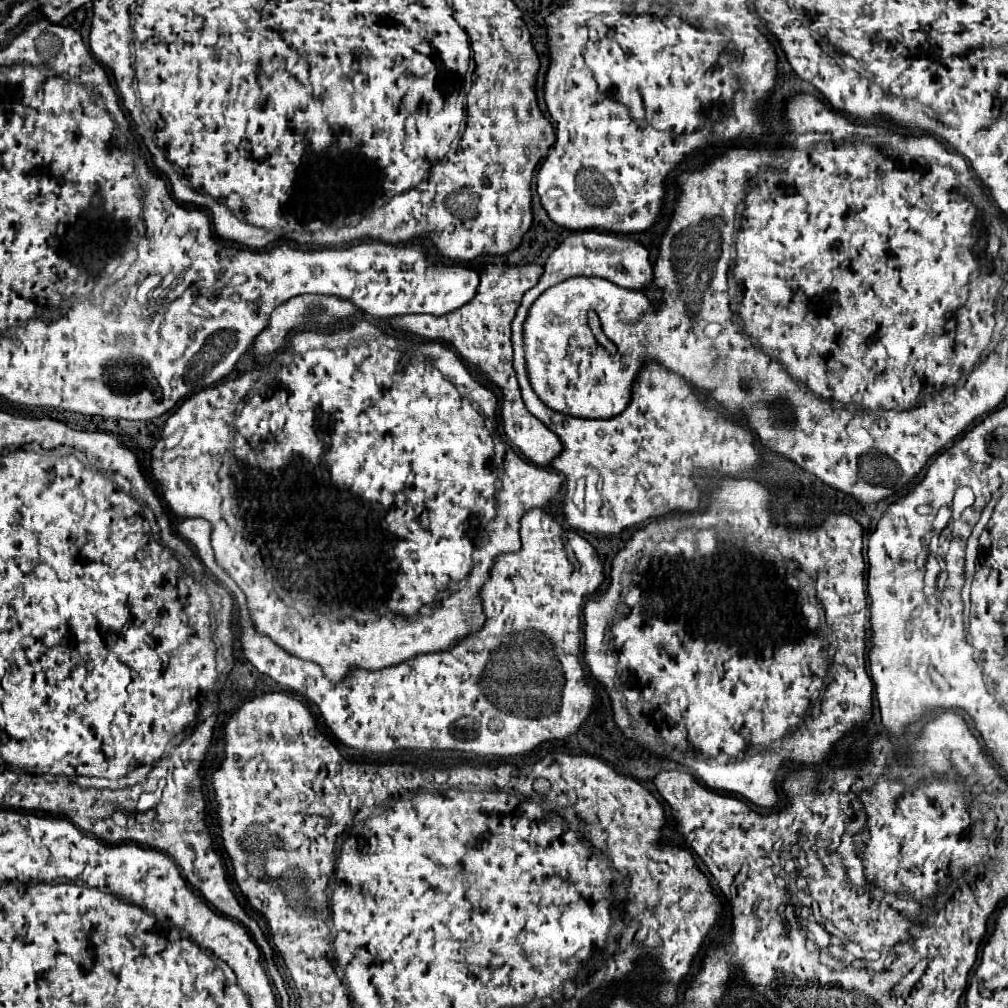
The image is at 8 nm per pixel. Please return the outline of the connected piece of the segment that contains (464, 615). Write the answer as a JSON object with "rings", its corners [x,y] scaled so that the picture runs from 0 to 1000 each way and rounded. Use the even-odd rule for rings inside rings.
{"rings":[[[353,317],[353,319],[347,321],[347,325],[341,325],[341,327],[337,327],[337,329],[359,331],[359,339],[347,339],[347,343],[343,343],[343,347],[337,347],[337,345],[323,345],[323,343],[319,343],[319,345],[304,345],[300,339],[298,339],[298,341],[294,339],[294,343],[290,345],[290,339],[288,339],[288,345],[282,347],[282,349],[278,351],[278,359],[270,359],[268,363],[260,365],[260,367],[258,367],[258,375],[256,375],[257,368],[255,366],[250,366],[240,370],[234,377],[226,377],[226,379],[220,379],[220,381],[216,381],[216,383],[202,385],[202,387],[198,387],[196,391],[190,391],[188,395],[185,395],[185,397],[181,399],[181,403],[179,403],[173,411],[169,411],[169,415],[167,415],[165,421],[163,421],[163,427],[161,427],[159,437],[157,437],[155,442],[151,444],[151,472],[153,472],[153,474],[157,476],[157,480],[161,482],[161,492],[163,492],[163,496],[167,498],[167,502],[171,504],[171,508],[173,508],[175,512],[179,512],[179,514],[196,512],[196,514],[202,514],[202,516],[208,518],[208,522],[210,522],[209,542],[212,546],[214,558],[216,558],[216,562],[220,562],[220,563],[228,569],[228,573],[232,573],[232,577],[242,585],[242,589],[244,589],[244,599],[246,599],[246,605],[248,605],[248,613],[250,613],[250,617],[252,617],[252,625],[256,625],[256,629],[264,629],[266,633],[270,633],[270,635],[272,635],[280,645],[284,645],[286,649],[290,649],[290,651],[294,651],[294,653],[298,653],[298,655],[312,657],[312,659],[319,661],[323,673],[327,673],[327,677],[331,677],[331,679],[335,679],[337,675],[341,675],[341,673],[343,673],[349,665],[353,665],[353,663],[375,665],[375,663],[385,663],[385,661],[389,661],[389,659],[403,657],[403,653],[411,653],[411,651],[415,651],[415,649],[423,649],[423,647],[442,647],[442,645],[446,645],[452,637],[460,635],[464,629],[474,627],[474,625],[480,621],[480,605],[478,605],[476,585],[478,585],[480,577],[486,573],[486,563],[490,562],[490,558],[492,558],[492,554],[494,554],[496,550],[500,550],[500,548],[514,548],[514,546],[518,544],[516,530],[514,530],[518,510],[520,510],[522,506],[526,506],[526,504],[538,504],[538,502],[542,502],[546,496],[550,496],[550,492],[556,488],[556,482],[558,482],[558,478],[560,478],[560,474],[558,474],[556,470],[552,470],[550,466],[540,466],[540,464],[534,464],[534,462],[530,462],[530,460],[518,456],[508,444],[502,446],[502,462],[500,462],[500,467],[496,469],[490,468],[490,456],[488,456],[488,450],[490,450],[490,437],[488,437],[488,433],[486,433],[486,429],[484,429],[484,425],[482,425],[482,421],[480,421],[478,412],[489,420],[492,418],[494,395],[492,395],[492,391],[490,391],[484,383],[476,381],[476,379],[468,373],[468,369],[464,367],[464,363],[460,361],[460,357],[458,357],[448,345],[444,345],[444,343],[440,343],[440,341],[437,341],[437,339],[417,339],[417,341],[411,341],[411,349],[413,349],[413,351],[419,351],[421,355],[417,355],[417,353],[413,353],[413,351],[399,351],[399,347],[387,347],[385,343],[379,343],[379,339],[375,339],[375,335],[379,333],[377,325],[373,325],[371,321],[367,321],[367,319],[363,319],[363,317]],[[250,385],[252,385],[252,393],[246,393],[246,395],[244,395],[244,399],[242,399],[242,403],[240,403],[240,409],[236,411],[236,415],[234,415],[234,419],[232,419],[232,407],[236,405],[236,399],[238,399],[238,397],[242,395],[242,391],[248,389]],[[462,393],[464,393],[466,397],[470,395],[468,399],[476,406],[472,407],[470,401],[468,401]],[[228,419],[232,419],[232,427],[230,427],[230,444],[228,444]],[[373,510],[375,510],[377,514],[381,514],[381,518],[373,518]],[[442,585],[446,585],[446,589],[444,589],[440,595],[437,595],[437,599],[433,601],[433,605],[431,605],[429,611],[413,611],[421,599],[431,601],[431,597],[435,595],[435,591],[437,591],[438,587],[442,587]],[[377,603],[385,603],[389,609],[395,609],[395,611],[391,611],[389,615],[387,615],[387,611],[371,611],[369,615],[363,615],[363,617],[351,615],[351,613],[355,613],[357,609],[367,609],[367,607],[377,605]]]}

